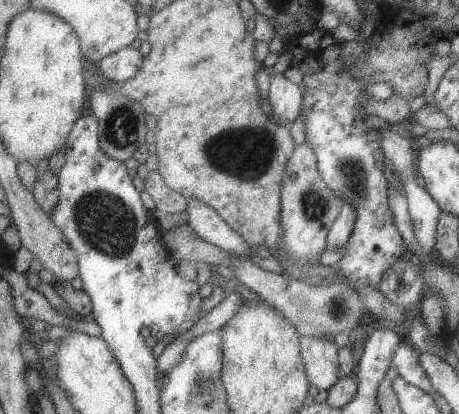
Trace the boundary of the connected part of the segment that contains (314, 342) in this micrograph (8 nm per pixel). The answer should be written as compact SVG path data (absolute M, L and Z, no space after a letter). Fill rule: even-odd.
M300 337L300 357L304 361L306 379L318 391L328 391L340 379L338 351L340 347L324 337Z

